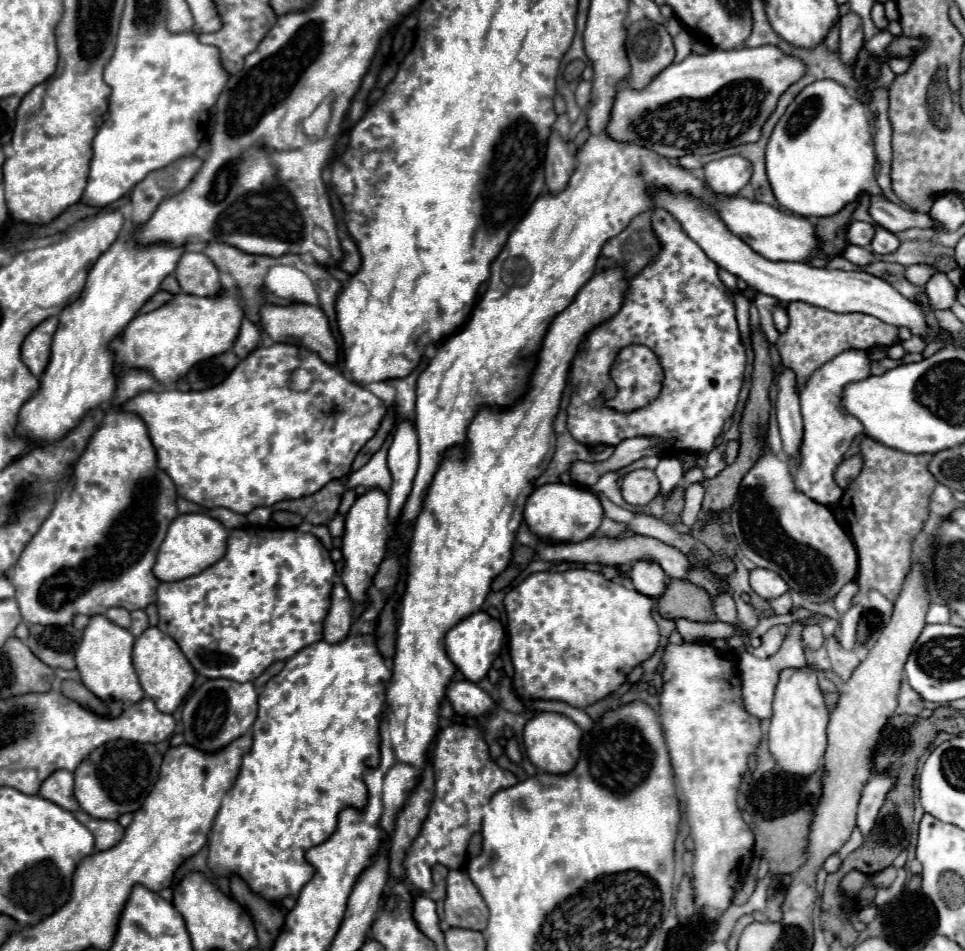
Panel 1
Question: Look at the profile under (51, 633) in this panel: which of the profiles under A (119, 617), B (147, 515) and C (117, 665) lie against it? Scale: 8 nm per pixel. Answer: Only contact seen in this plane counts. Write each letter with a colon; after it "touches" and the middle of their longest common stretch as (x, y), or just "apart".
A: apart
B: touches (50, 625)
C: touches (75, 651)

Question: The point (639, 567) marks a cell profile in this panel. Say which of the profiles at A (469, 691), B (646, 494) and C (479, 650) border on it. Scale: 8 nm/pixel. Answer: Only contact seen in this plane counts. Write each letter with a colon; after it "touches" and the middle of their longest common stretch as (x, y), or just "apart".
A: apart
B: apart
C: apart

